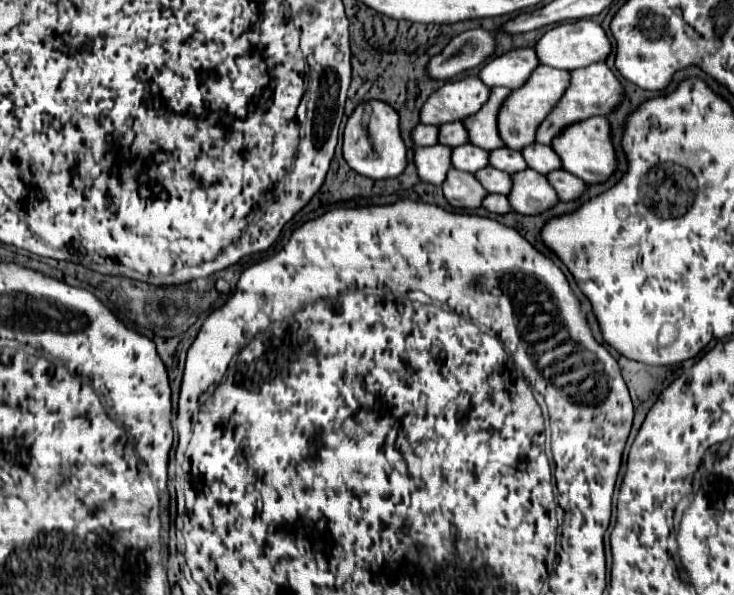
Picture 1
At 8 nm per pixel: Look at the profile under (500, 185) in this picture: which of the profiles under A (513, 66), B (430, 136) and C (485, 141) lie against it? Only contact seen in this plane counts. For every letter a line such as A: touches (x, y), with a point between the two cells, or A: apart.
A: apart
B: apart
C: apart

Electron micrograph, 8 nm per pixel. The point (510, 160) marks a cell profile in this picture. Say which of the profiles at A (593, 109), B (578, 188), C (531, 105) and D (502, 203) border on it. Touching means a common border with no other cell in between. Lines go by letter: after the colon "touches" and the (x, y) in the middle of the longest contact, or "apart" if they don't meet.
A: apart
B: apart
C: touches (513, 149)
D: apart

